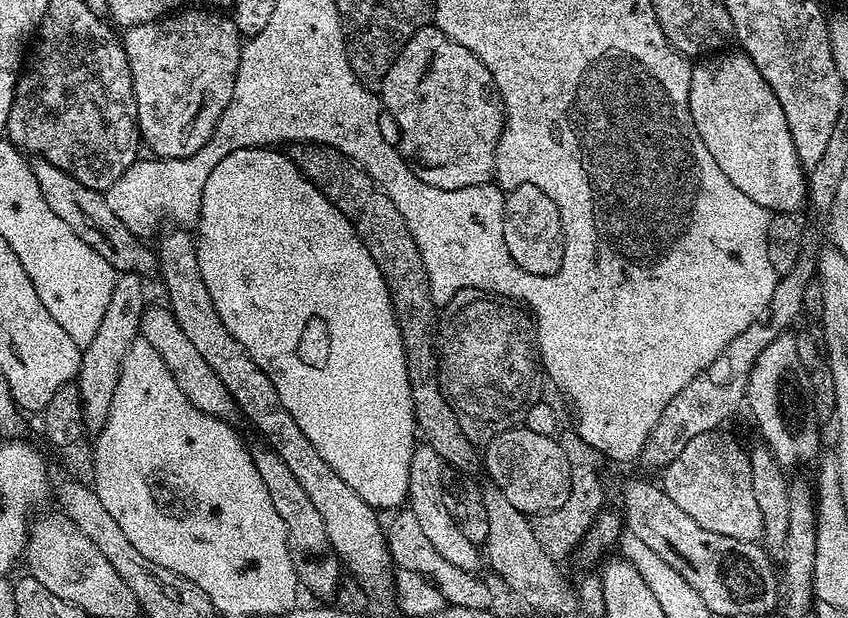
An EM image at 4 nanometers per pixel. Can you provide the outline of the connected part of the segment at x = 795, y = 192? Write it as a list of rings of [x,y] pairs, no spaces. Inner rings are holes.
[[[721,50],[708,54],[693,67],[690,78],[690,118],[710,150],[710,158],[718,162],[722,174],[746,194],[758,206],[768,209],[772,214],[796,214],[808,203],[808,181],[805,169],[794,150],[794,138],[790,138],[790,126],[786,126],[786,116],[782,114],[782,104],[774,98],[774,90],[758,74],[758,68],[743,50],[728,52]]]

